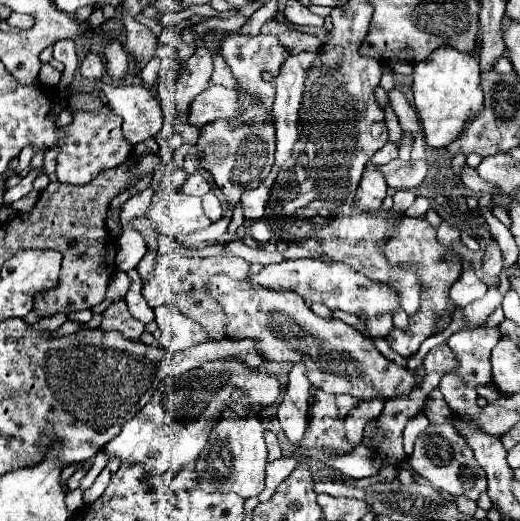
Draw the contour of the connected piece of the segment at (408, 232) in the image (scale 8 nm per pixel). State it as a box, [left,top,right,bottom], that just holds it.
[384,217,460,357]

